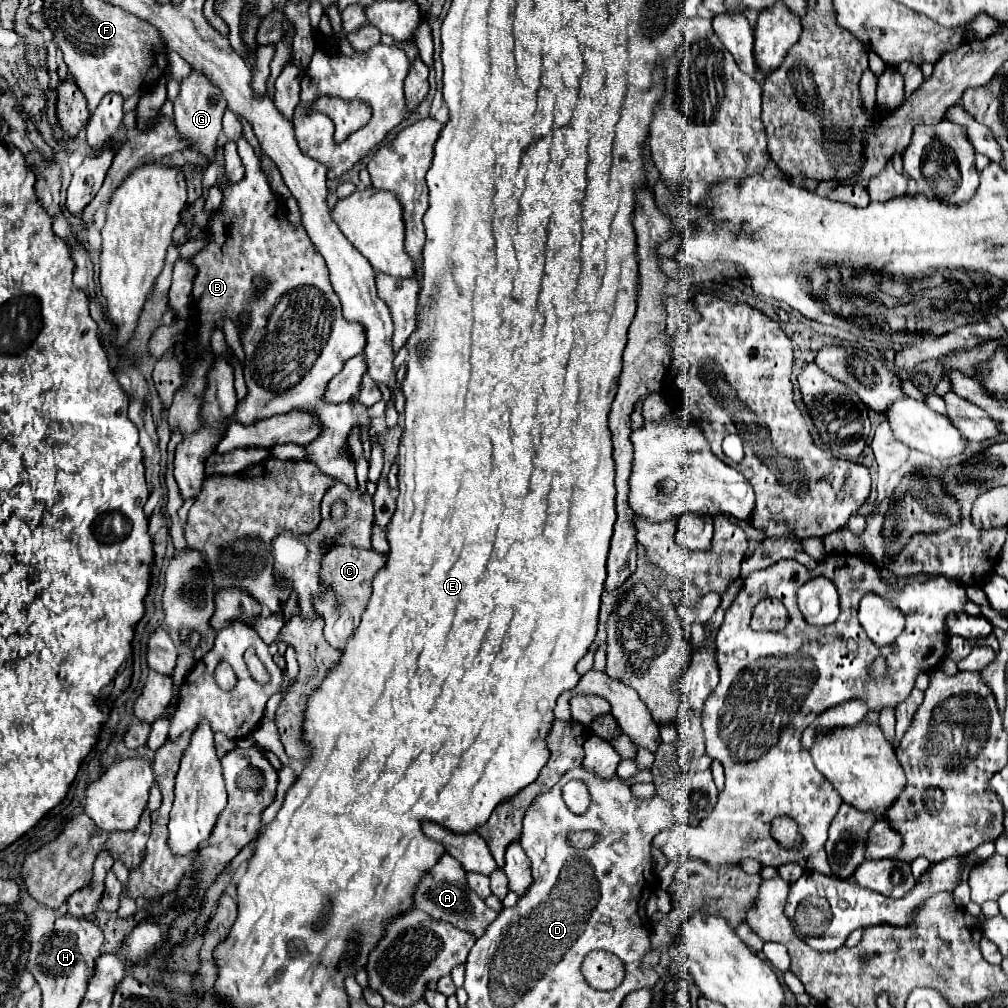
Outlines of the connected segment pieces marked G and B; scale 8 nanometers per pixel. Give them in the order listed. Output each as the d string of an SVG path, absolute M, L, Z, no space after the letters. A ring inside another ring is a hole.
M192 70L190 76L182 80L180 94L174 100L174 120L182 138L194 142L192 148L200 150L204 156L214 154L216 140L222 132L224 110L226 110L226 100L222 98L222 92L200 70Z
M238 138L236 146L246 176L224 190L222 210L212 216L210 244L192 258L198 268L194 280L196 322L192 340L200 348L208 348L214 324L222 326L224 316L236 320L240 312L250 312L250 326L242 334L248 394L236 406L234 418L248 424L286 414L294 408L314 408L326 430L318 440L304 446L308 460L324 474L356 488L354 462L344 456L344 450L348 448L346 436L350 428L369 427L372 418L383 417L386 404L381 400L368 408L356 400L355 403L333 405L324 403L322 394L326 392L330 378L342 370L346 360L364 352L366 332L362 324L348 322L342 316L340 300L326 280L324 260L312 248L308 234L302 228L294 228L286 220L284 210L276 210L278 206L274 204L280 202L260 170L260 160L256 158L254 148L246 138ZM258 274L268 280L268 286L260 296L252 290L252 278Z

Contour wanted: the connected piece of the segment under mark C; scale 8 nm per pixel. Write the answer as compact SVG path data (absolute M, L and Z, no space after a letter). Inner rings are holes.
M336 544L322 560L320 580L332 585L332 592L321 597L312 597L313 607L324 621L324 635L328 644L344 650L346 642L360 624L360 616L366 610L366 604L372 594L372 578L386 564L386 556L376 550L362 550L358 546L340 546ZM332 635L332 638L329 638Z

